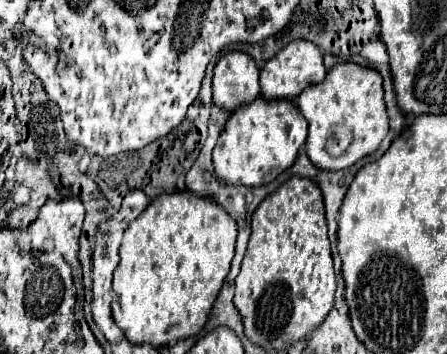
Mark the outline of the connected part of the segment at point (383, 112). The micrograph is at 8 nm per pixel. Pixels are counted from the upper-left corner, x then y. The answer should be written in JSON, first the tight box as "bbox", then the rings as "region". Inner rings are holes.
{"bbox":[297,62,389,170],"region":[[[355,62],[335,64],[323,82],[307,86],[297,98],[301,114],[309,122],[305,152],[321,170],[343,170],[375,152],[389,132],[387,108],[383,102],[381,74]],[[334,132],[334,135],[333,135]],[[329,138],[331,141],[329,142]],[[328,142],[328,144],[327,144]]]}

